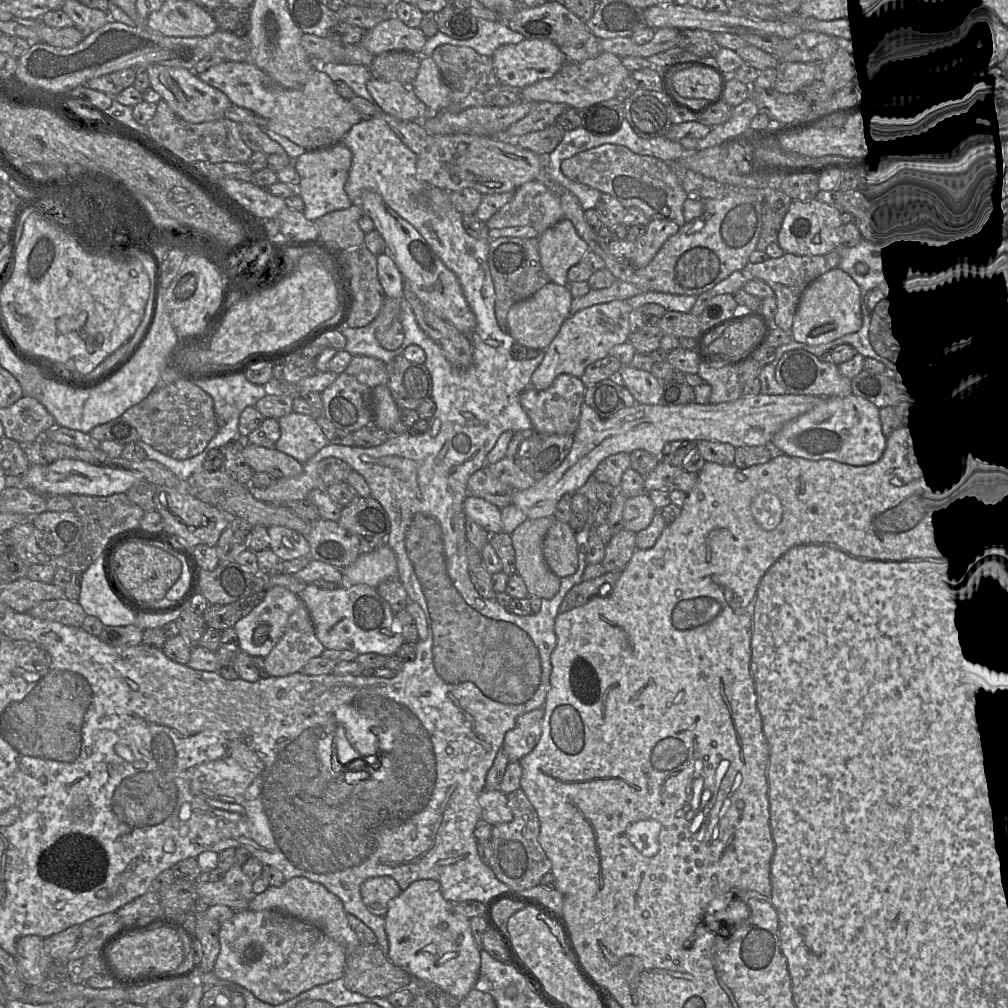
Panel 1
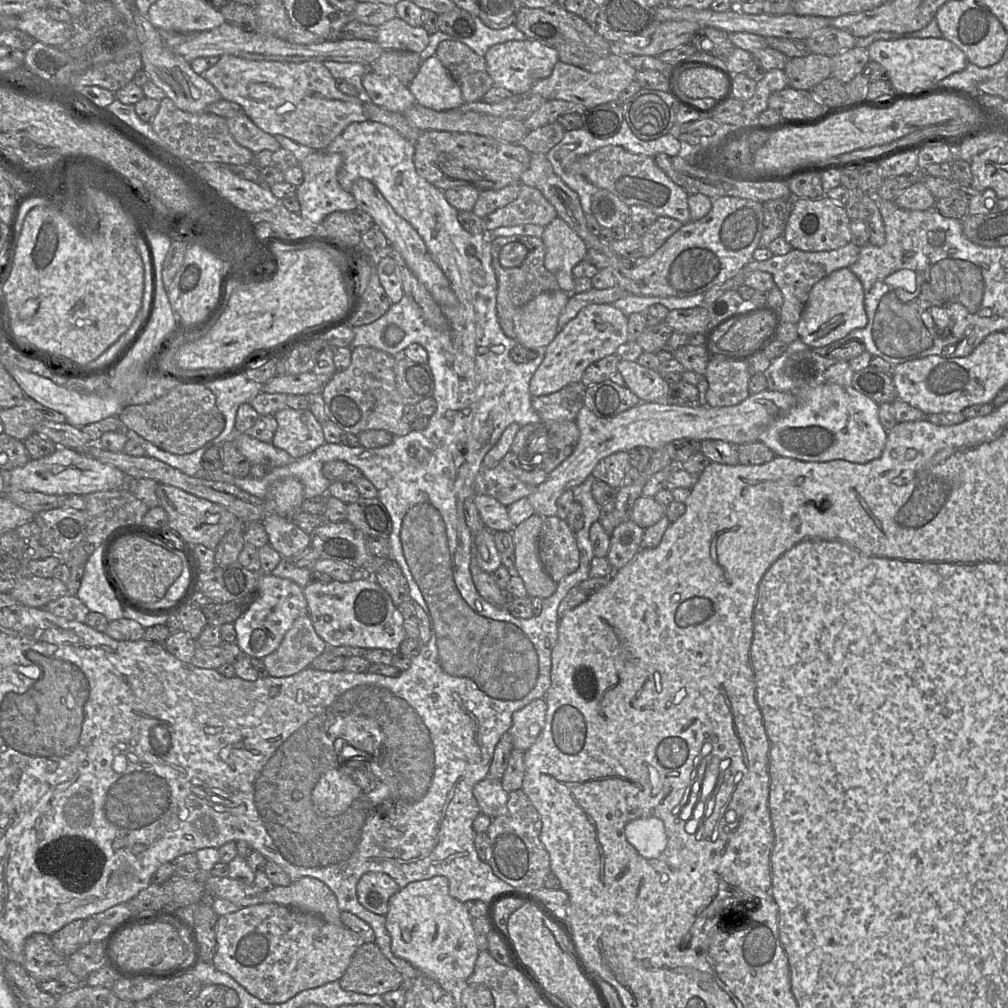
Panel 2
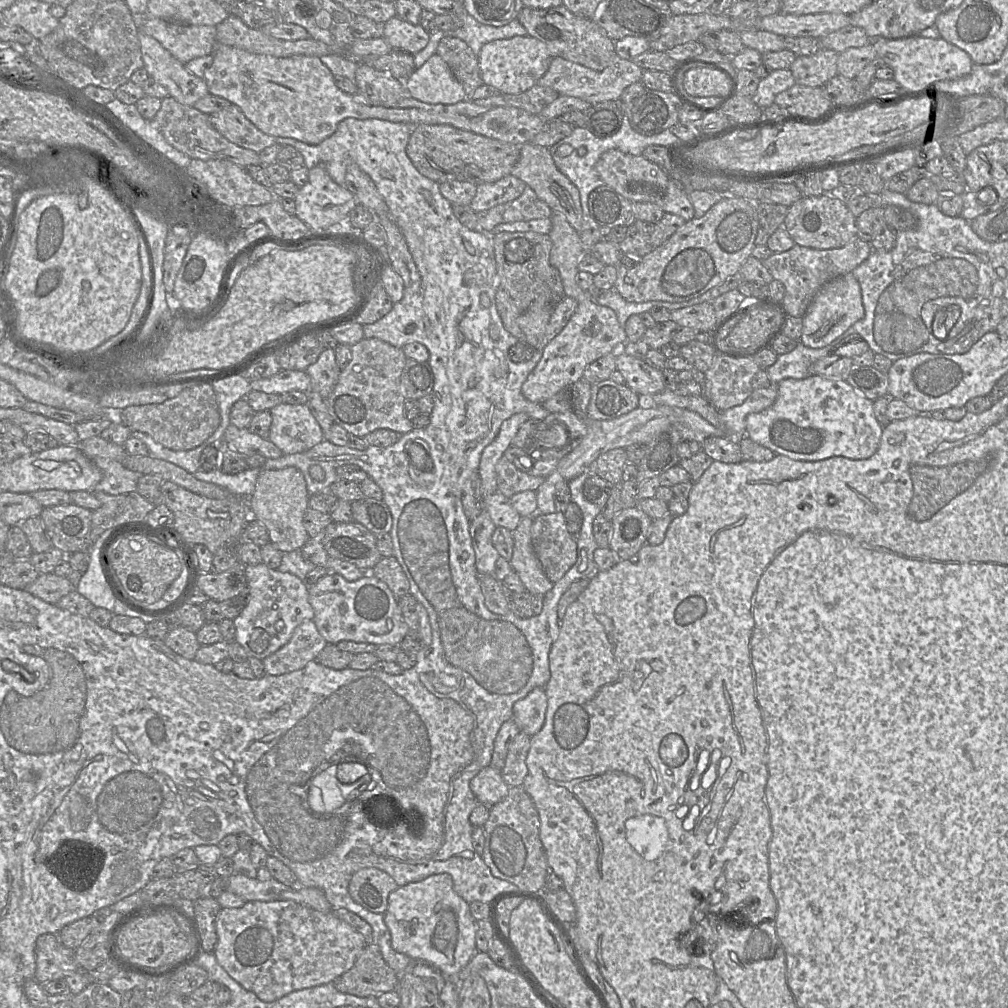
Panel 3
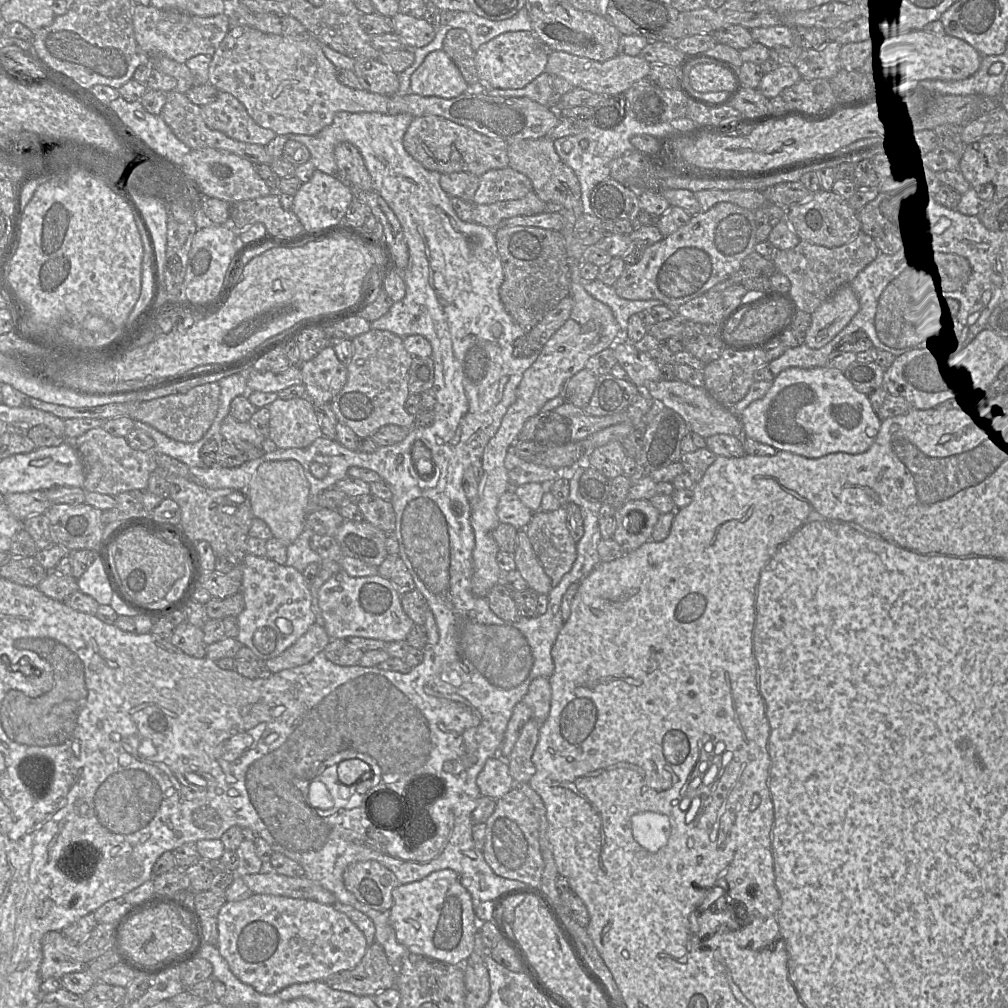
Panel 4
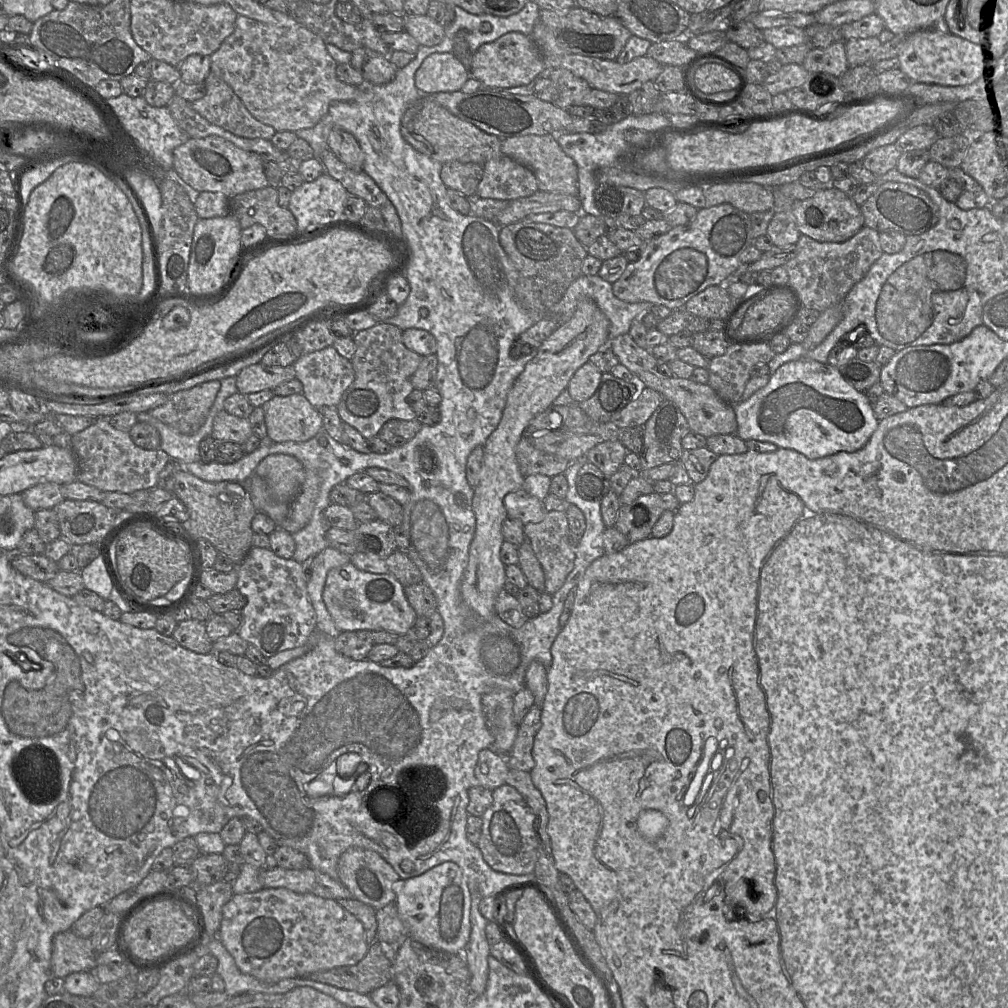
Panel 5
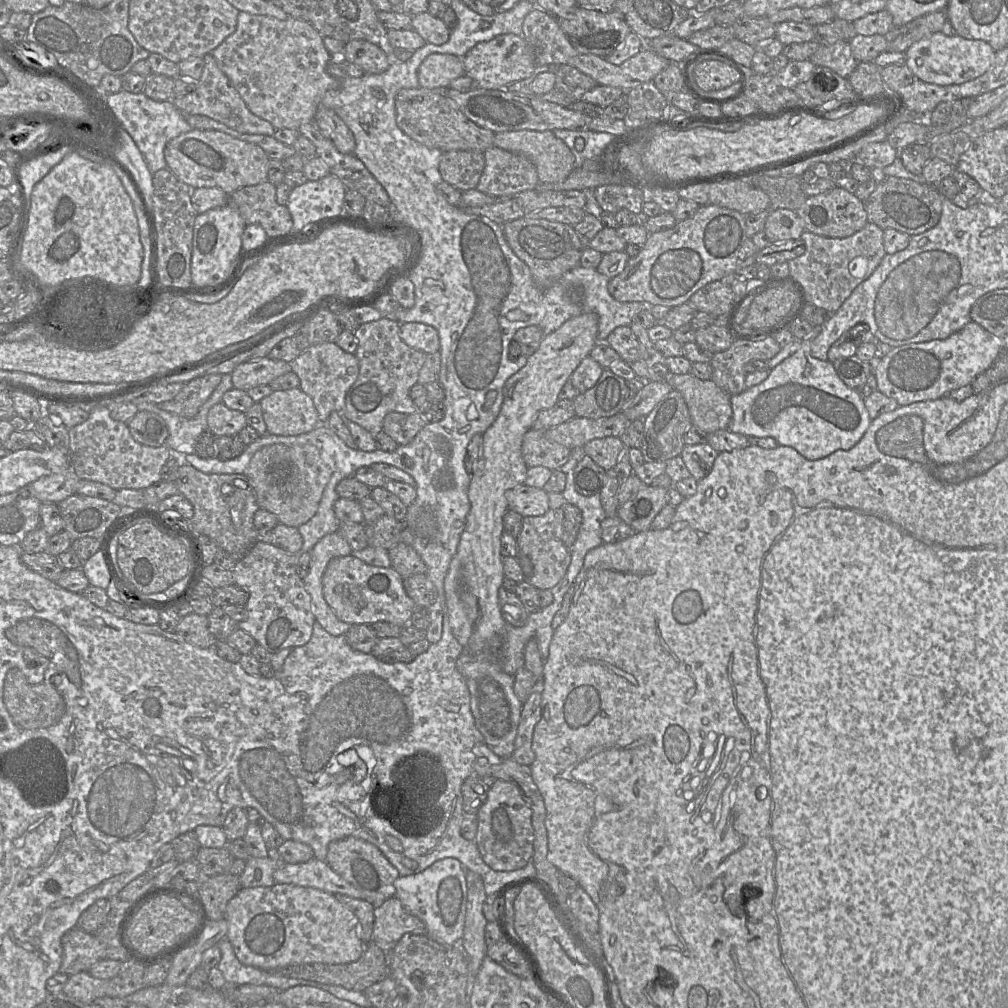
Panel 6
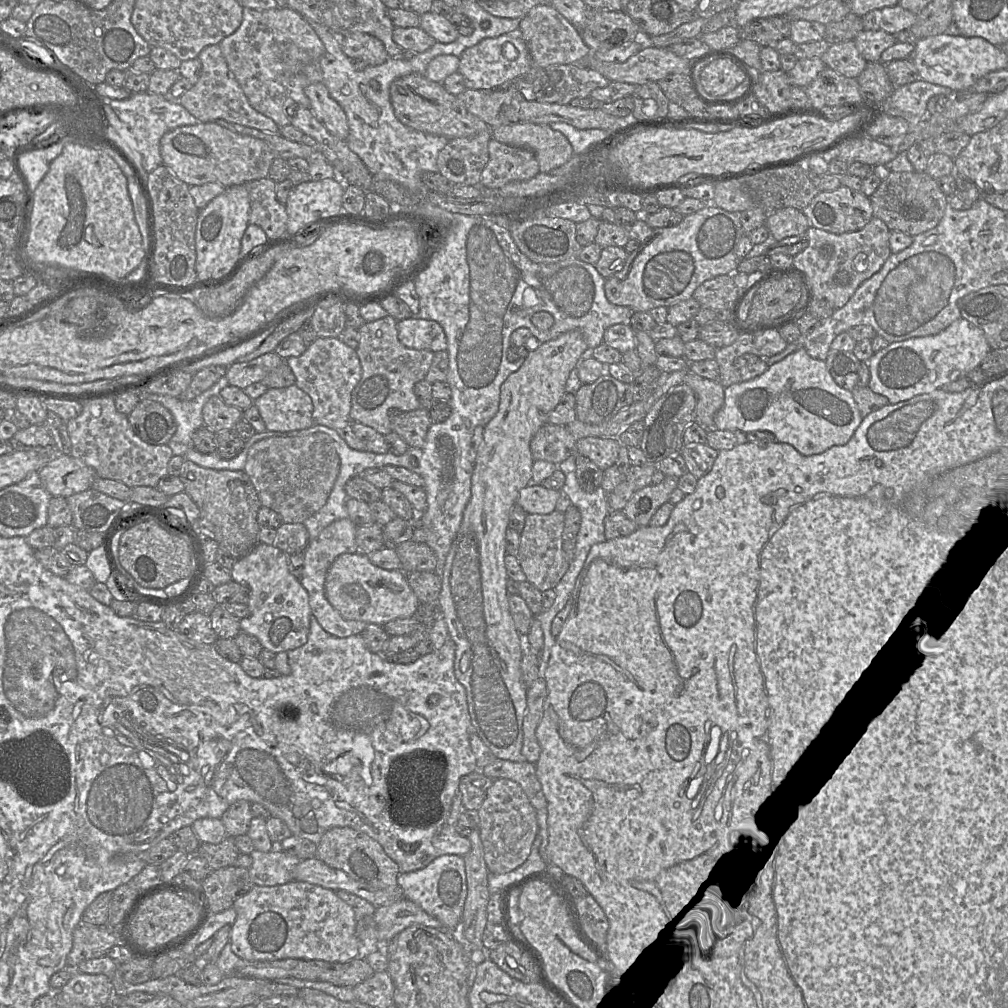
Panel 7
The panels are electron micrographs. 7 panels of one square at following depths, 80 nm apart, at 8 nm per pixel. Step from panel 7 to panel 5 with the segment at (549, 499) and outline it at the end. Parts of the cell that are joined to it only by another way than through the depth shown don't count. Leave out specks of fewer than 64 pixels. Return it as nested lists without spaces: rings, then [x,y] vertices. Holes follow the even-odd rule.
[[[523,488],[506,494],[503,503],[508,517],[519,519],[524,525],[542,521],[547,514],[543,501]]]

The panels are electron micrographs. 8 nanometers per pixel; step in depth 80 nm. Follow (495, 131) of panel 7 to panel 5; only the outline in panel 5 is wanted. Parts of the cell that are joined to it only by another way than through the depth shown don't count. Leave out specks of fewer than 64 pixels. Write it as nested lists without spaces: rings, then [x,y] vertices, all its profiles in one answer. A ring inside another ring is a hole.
[[[551,134],[525,135],[501,140],[503,155],[529,168],[535,175],[538,190],[578,196],[578,174],[575,161],[569,157]]]

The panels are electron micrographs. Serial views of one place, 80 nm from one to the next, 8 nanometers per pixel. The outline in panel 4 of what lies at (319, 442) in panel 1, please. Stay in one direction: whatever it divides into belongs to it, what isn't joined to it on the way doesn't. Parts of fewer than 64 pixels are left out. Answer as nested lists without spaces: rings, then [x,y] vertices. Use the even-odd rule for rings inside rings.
[[[307,397],[277,398],[269,406],[269,437],[278,449],[305,448],[323,436],[315,404]]]

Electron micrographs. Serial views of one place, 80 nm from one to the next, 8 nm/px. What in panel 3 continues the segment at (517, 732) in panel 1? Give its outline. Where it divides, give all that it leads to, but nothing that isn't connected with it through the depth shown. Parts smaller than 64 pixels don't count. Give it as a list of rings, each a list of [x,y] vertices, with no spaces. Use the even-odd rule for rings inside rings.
[[[535,688],[526,697],[515,702],[512,719],[521,732],[530,737],[537,734],[545,721],[547,696],[545,688]]]

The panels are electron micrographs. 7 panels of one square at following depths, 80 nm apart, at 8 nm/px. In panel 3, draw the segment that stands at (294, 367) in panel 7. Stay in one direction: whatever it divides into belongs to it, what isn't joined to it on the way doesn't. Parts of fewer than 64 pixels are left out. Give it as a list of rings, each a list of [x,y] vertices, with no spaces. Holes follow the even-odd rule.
[[[326,348],[305,372],[310,377],[311,390],[327,399],[338,382],[341,370],[336,361],[335,350]]]

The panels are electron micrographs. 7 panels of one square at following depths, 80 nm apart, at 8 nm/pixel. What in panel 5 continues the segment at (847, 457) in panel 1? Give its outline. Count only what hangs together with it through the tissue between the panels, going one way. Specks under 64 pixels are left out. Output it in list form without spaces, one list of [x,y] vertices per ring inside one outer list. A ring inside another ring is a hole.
[[[799,359],[784,363],[770,375],[769,382],[764,387],[757,390],[748,399],[742,400],[739,403],[733,405],[733,408],[737,420],[736,435],[738,435],[741,439],[743,439],[744,441],[753,439],[762,442],[771,442],[779,448],[789,448],[796,450],[808,459],[818,459],[840,451],[853,452],[862,448],[868,442],[873,432],[877,429],[879,423],[879,420],[876,418],[873,412],[872,404],[864,392],[858,391],[852,385],[850,385],[843,378],[838,368],[836,368],[835,366],[811,359]]]

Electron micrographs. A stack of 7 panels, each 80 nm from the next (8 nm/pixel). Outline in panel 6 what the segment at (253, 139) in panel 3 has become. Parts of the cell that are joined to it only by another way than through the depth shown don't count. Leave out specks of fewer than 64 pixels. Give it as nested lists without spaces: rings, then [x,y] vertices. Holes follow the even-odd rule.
[[[212,53],[204,55],[203,58],[204,69],[197,83],[197,88],[182,98],[173,100],[175,106],[183,114],[207,116],[242,134],[273,136],[276,128],[270,122],[256,116],[249,110],[239,92],[218,67]]]

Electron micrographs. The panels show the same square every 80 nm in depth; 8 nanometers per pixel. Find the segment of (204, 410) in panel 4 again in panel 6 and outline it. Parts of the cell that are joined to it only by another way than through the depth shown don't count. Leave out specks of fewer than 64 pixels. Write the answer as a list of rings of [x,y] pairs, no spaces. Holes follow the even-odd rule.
[[[207,374],[186,383],[174,399],[158,403],[162,410],[191,419],[208,400],[222,380],[221,374]]]

